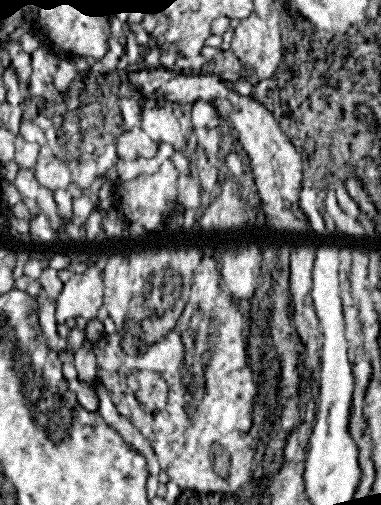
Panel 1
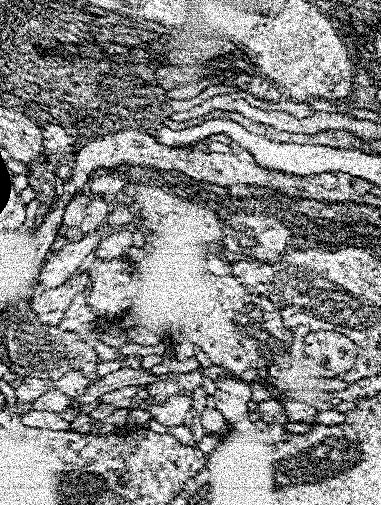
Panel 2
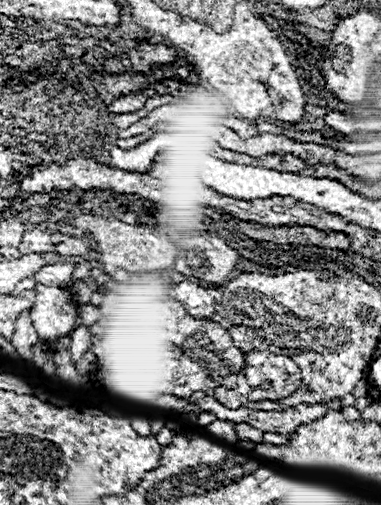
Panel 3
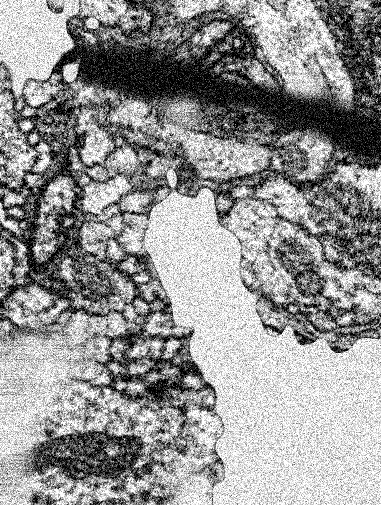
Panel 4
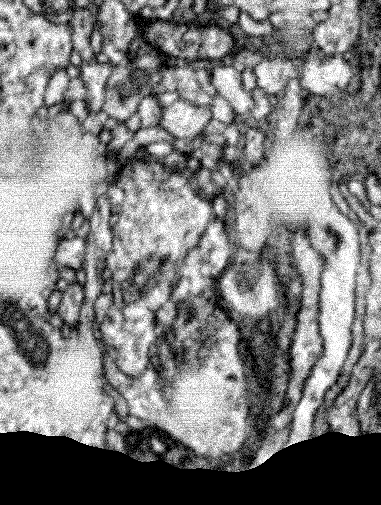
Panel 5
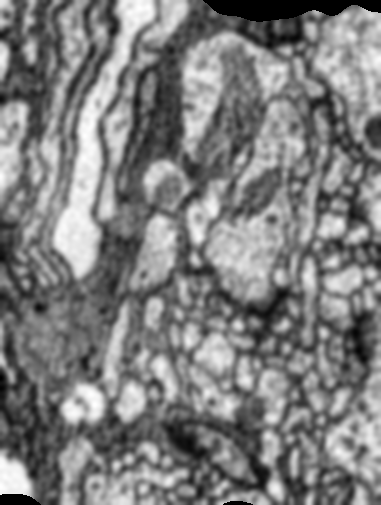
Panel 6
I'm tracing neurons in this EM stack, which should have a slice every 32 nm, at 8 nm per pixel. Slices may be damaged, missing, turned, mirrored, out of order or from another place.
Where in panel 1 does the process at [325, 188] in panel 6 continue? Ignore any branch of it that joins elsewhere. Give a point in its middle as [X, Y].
[74, 339]

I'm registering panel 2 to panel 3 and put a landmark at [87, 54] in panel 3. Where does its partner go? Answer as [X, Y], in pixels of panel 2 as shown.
[149, 47]

